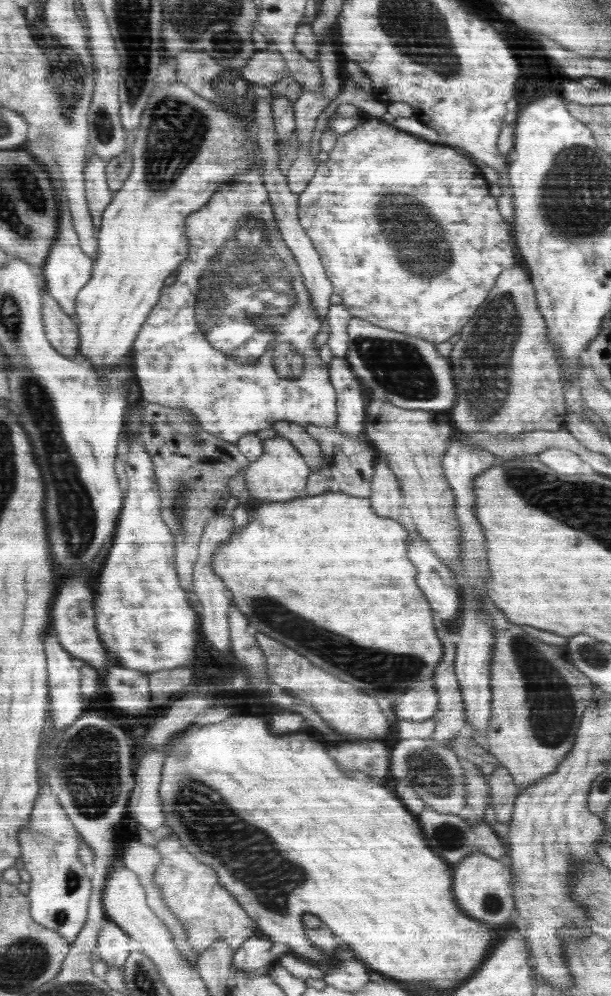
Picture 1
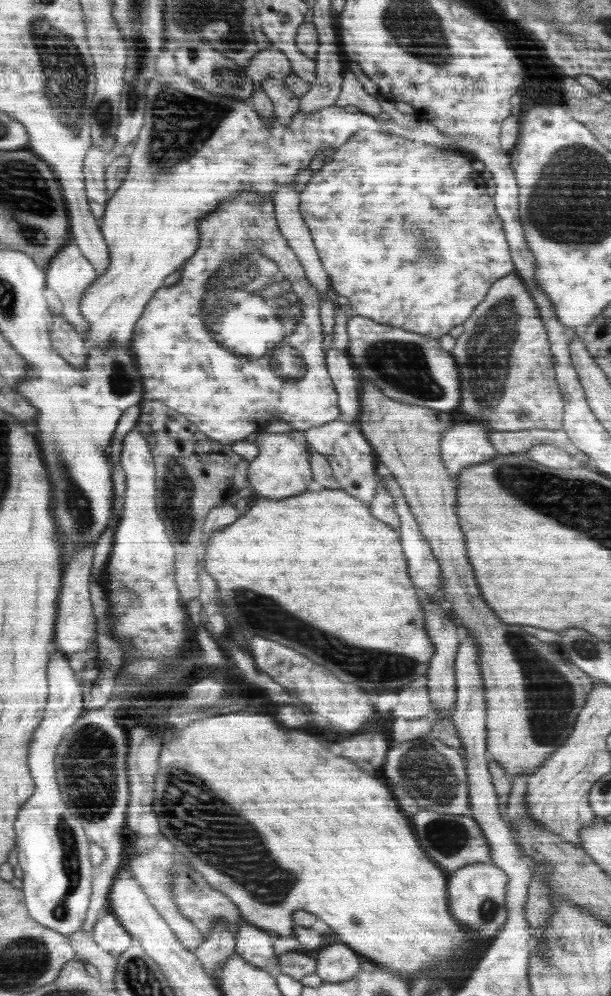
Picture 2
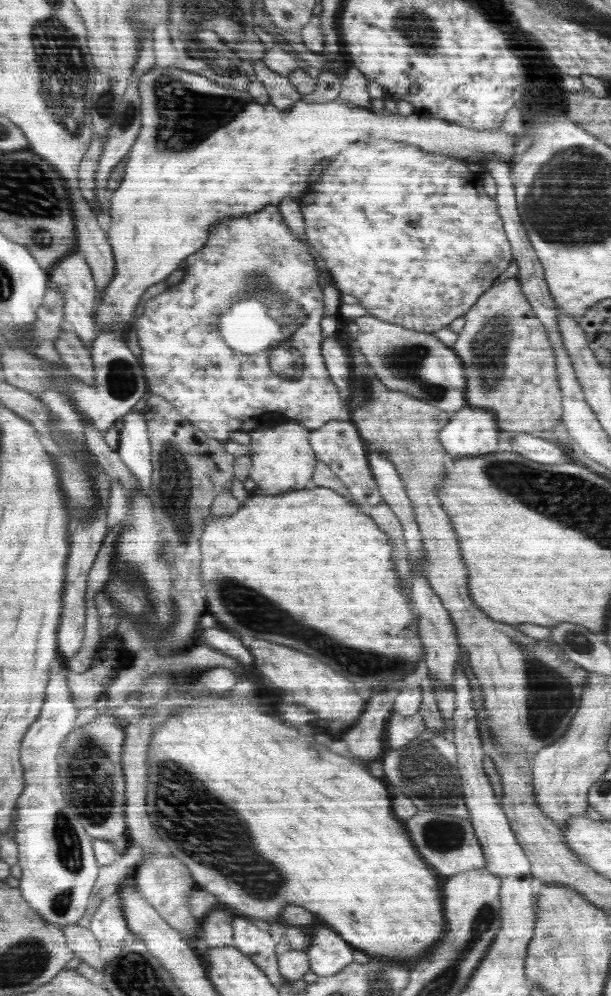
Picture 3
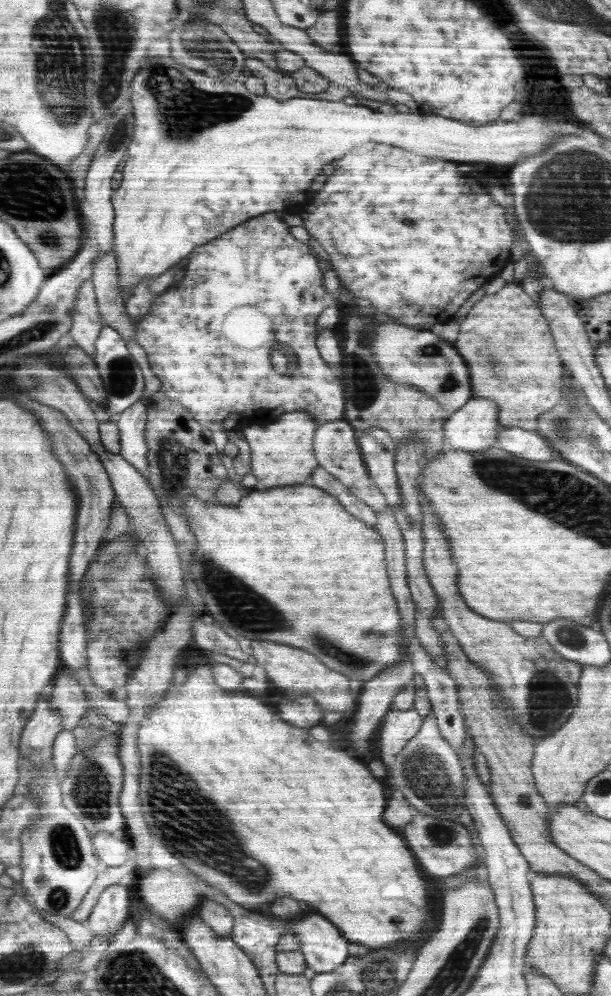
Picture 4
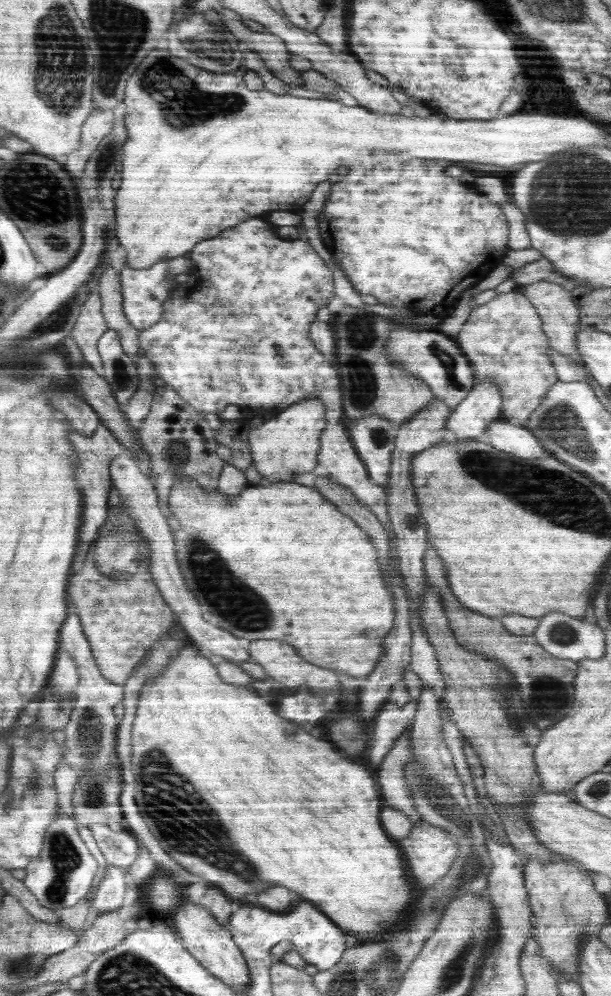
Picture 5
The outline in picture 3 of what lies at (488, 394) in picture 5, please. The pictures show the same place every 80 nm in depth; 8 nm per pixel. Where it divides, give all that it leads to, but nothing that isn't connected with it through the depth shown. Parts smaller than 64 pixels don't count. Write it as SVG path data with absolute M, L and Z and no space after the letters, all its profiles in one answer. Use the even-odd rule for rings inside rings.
M466 405L441 430L442 446L452 460L497 452L500 442L496 423L491 410Z

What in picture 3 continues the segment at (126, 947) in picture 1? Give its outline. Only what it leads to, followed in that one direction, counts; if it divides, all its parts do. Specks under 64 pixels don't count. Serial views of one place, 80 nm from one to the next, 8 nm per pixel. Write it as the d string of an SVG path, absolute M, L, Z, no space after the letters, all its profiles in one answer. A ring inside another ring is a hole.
M119 892L106 897L92 915L87 929L92 931L95 939L105 946L120 946L128 934L128 925L124 918Z

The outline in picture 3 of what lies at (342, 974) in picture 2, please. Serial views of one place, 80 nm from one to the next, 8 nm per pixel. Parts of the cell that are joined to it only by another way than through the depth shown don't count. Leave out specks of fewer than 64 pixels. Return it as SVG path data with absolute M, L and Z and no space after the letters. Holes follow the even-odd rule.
M328 924L308 925L310 944L304 949L310 959L310 970L319 977L333 977L352 965L351 944Z

